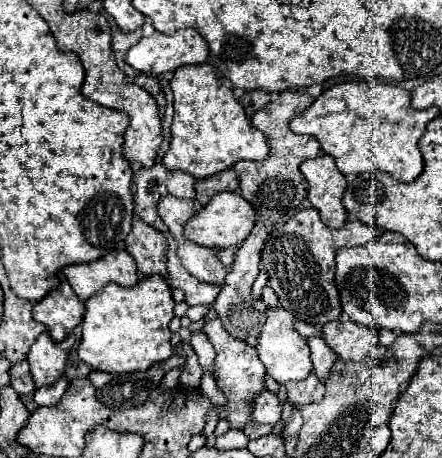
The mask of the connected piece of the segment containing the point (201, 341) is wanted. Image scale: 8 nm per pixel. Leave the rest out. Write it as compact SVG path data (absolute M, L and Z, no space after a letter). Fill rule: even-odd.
M198 332L198 334L192 334L192 348L194 352L198 354L200 358L200 366L204 370L212 370L212 362L214 362L214 348L210 344L210 340L206 340L206 334L204 332Z

